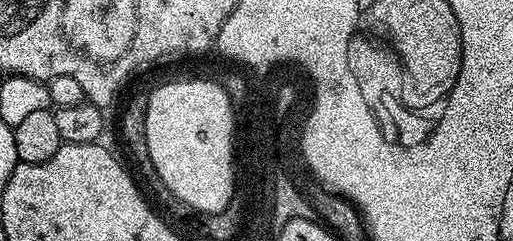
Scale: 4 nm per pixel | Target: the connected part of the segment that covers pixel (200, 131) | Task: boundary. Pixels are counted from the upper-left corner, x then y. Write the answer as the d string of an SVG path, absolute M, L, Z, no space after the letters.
M176 79L161 87L151 88L146 109L145 137L142 147L148 150L148 159L164 187L180 203L211 217L227 209L235 194L236 181L231 157L226 146L233 141L236 121L233 118L234 99L229 88L212 79Z

